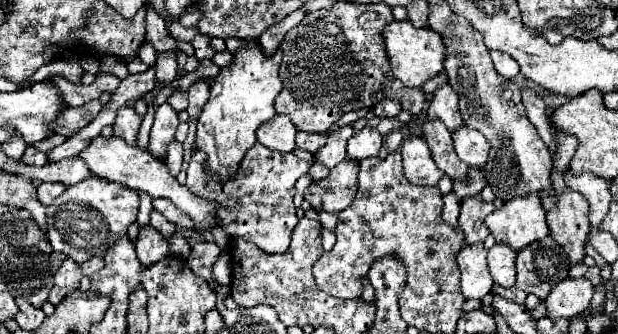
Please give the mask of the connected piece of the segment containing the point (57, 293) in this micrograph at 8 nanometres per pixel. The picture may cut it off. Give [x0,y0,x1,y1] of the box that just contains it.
[49,259,81,305]

